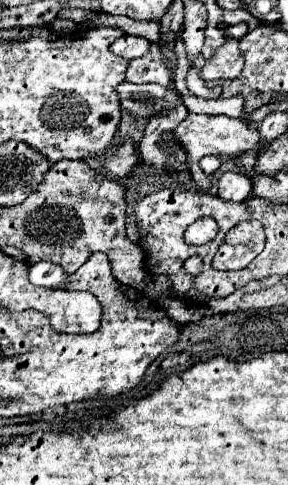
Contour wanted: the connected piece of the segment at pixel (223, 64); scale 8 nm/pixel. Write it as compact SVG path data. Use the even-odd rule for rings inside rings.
M226 39L224 45L214 53L210 61L202 67L202 77L206 81L212 79L236 79L240 77L244 67L244 57L238 47L238 39Z

